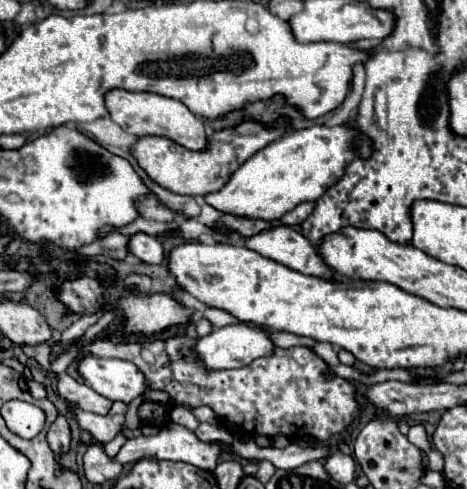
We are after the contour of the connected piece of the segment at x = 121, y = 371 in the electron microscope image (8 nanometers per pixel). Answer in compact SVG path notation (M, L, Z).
M85 355L79 361L77 371L91 385L91 389L109 401L131 403L135 397L147 391L143 373L131 361Z

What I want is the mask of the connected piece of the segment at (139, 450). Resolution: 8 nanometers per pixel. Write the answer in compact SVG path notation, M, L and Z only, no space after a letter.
M169 423L167 427L163 427L157 435L139 435L139 437L133 437L133 439L127 439L125 445L119 449L119 453L113 457L113 461L119 461L119 463L137 463L139 459L147 459L147 457L153 457L153 459L169 459L169 461L185 461L185 463L191 463L199 469L205 469L205 471L213 471L215 465L217 465L217 459L219 459L219 445L213 445L213 443L203 443L195 437L193 431L177 425L177 423Z

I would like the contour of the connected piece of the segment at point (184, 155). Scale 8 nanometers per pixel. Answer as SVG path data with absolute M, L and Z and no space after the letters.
M279 117L271 125L263 125L253 119L243 119L231 131L221 129L213 133L203 151L189 151L165 137L141 137L137 145L131 149L131 153L139 161L141 169L145 169L147 175L161 187L179 195L207 195L219 191L235 173L235 169L239 169L251 155L255 155L271 141L281 139L289 131L291 131L289 117Z

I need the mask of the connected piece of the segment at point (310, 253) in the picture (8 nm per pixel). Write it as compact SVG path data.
M213 223L211 227L213 227L217 233L227 235L231 243L235 243L235 241L245 241L245 245L247 245L249 249L253 249L253 251L257 251L259 255L263 255L263 257L267 257L267 259L273 259L273 261L277 261L277 263L281 263L281 265L285 265L285 267L289 267L289 269L301 271L301 273L305 273L305 275L315 275L315 277L327 277L327 279L333 277L333 271L323 263L323 259L319 257L317 249L315 249L299 231L295 231L295 229L289 227L289 225L275 225L275 227L269 227L269 229L259 231L259 235L251 235L251 237L243 237L243 235L239 235L237 231L225 227L223 223Z

